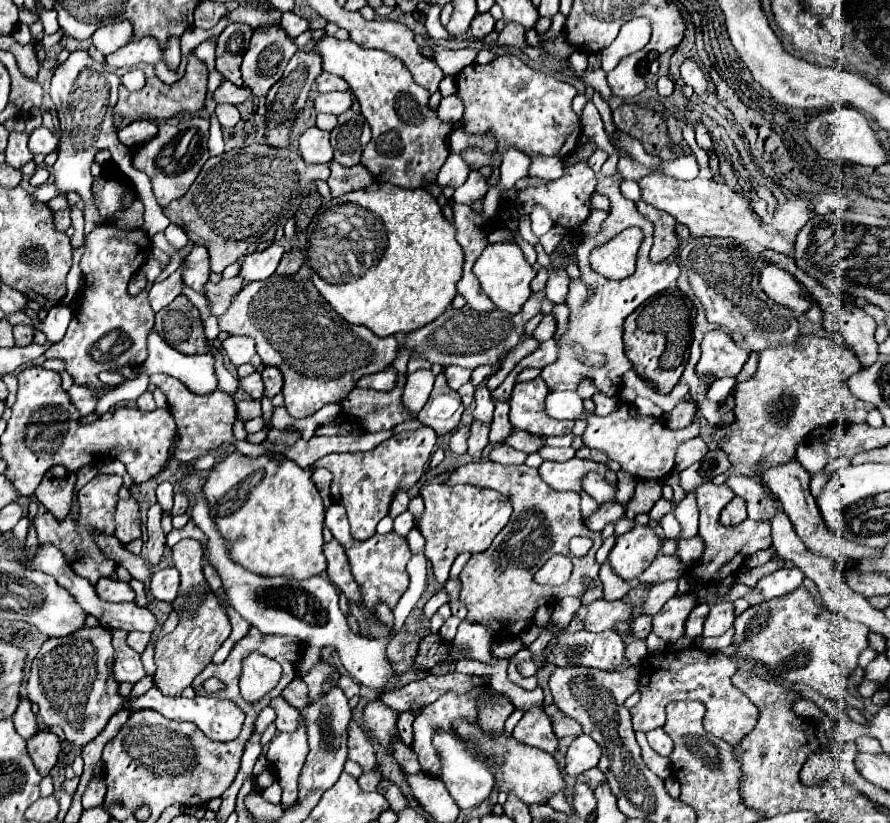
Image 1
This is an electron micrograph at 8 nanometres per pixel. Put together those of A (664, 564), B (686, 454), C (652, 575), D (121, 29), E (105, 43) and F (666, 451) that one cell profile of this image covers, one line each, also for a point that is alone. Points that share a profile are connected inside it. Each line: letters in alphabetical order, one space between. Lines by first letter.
A C
B
D E
F

